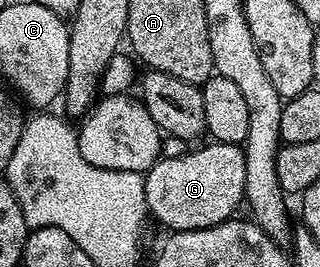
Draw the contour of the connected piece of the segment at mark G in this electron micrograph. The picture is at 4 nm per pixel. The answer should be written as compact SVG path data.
M206 142L206 147L186 155L158 158L144 172L148 214L154 215L170 232L207 229L225 222L237 206L245 203L247 161L240 143Z

